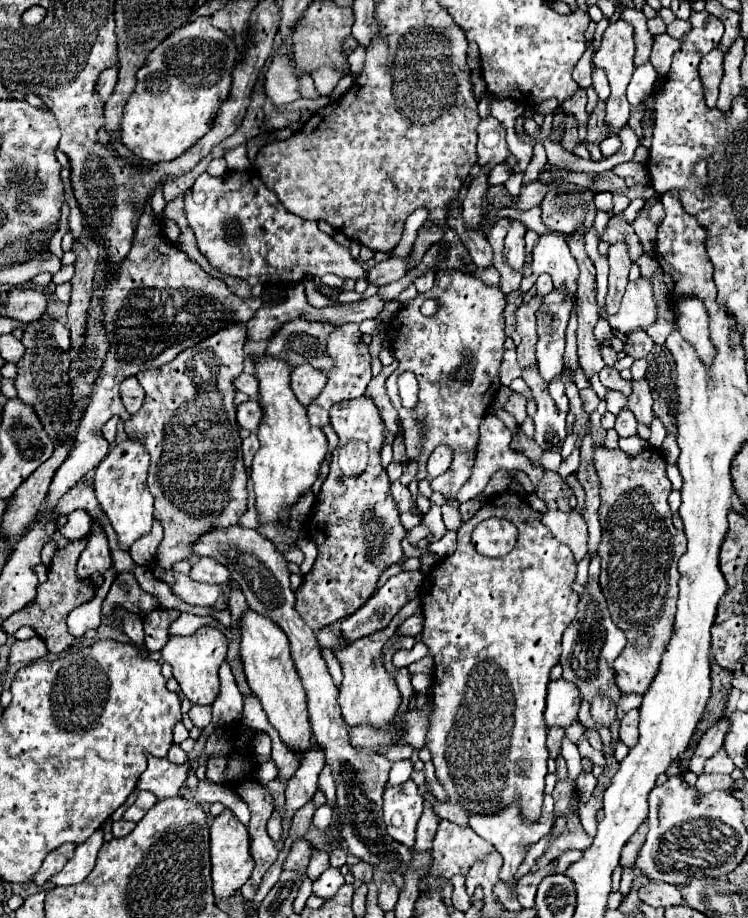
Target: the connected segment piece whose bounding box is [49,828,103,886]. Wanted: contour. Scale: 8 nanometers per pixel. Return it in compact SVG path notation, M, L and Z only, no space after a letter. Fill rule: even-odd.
M99 828L91 838L87 838L87 842L79 844L73 852L73 858L65 864L65 868L55 874L51 878L51 886L69 886L69 884L77 884L81 882L95 866L95 858L97 858L97 852L103 844L103 830Z

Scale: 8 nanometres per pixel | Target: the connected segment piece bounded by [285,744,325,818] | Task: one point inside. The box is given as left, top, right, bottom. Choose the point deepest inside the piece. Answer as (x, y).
(303, 785)

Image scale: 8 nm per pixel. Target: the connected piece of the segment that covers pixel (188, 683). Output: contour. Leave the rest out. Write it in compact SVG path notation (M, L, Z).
M203 626L191 636L171 636L163 646L161 656L167 664L173 666L173 678L179 682L183 694L193 704L213 704L219 694L219 676L217 670L227 656L227 638L221 630Z

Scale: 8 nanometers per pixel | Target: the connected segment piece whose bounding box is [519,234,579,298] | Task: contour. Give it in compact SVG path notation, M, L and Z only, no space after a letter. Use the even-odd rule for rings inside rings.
M541 236L537 246L533 248L533 274L523 278L519 292L525 294L535 284L535 278L543 272L551 274L554 287L561 288L567 298L575 296L579 268L569 252L567 242L561 236Z

